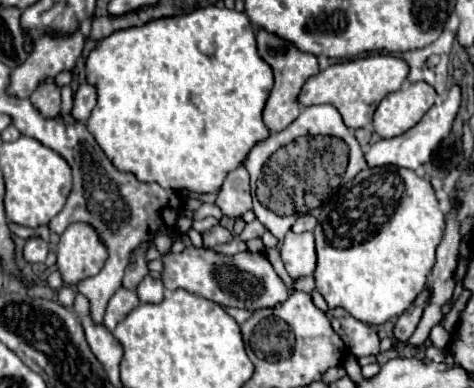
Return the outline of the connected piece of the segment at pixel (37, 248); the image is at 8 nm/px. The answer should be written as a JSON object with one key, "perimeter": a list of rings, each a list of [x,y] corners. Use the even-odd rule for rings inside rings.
{"perimeter":[[[28,238],[26,246],[24,246],[24,258],[26,258],[26,262],[30,262],[30,264],[46,262],[48,250],[50,250],[50,246],[48,246],[48,242],[44,242],[42,238]]]}

